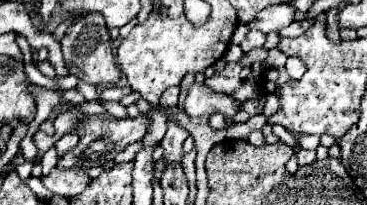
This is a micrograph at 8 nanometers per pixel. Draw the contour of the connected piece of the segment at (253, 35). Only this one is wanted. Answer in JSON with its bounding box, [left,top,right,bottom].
[239,30,265,52]

